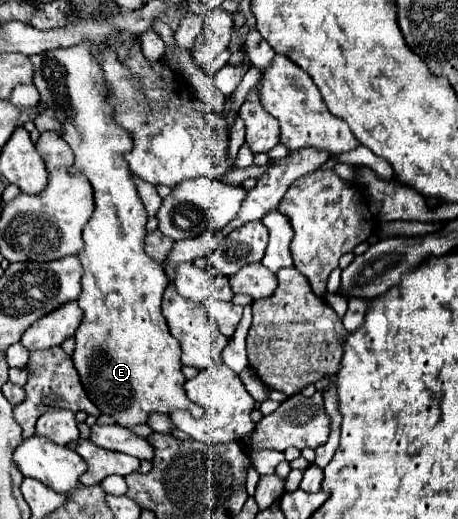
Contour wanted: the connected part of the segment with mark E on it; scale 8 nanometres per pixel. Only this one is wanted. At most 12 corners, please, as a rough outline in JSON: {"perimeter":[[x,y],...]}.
{"perimeter":[[93,43],[33,85],[95,191],[73,363],[121,427],[203,409],[183,389]]}

